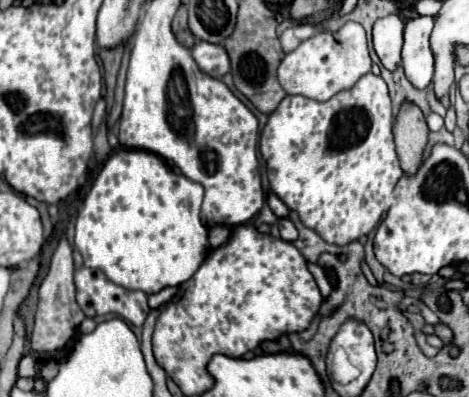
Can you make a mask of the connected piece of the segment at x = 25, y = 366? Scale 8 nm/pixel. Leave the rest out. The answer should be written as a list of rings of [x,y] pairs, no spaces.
[[[33,354],[24,356],[24,358],[20,360],[20,370],[18,370],[18,374],[24,376],[24,378],[34,378],[36,376],[35,364],[36,358]]]

